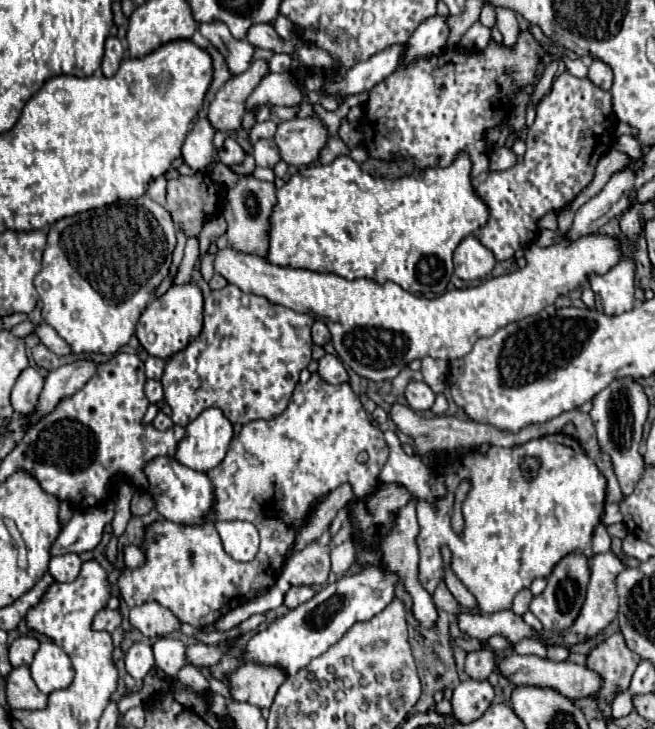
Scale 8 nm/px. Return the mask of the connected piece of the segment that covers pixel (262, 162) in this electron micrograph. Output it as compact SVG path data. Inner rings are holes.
M272 138L258 140L254 144L254 158L256 158L256 166L264 166L264 168L274 168L282 160L278 146L274 144Z

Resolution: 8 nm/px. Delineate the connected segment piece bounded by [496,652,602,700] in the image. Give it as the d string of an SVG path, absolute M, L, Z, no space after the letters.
M510 652L504 658L496 660L496 666L500 674L506 676L514 686L546 686L562 692L570 700L594 698L602 688L602 676L598 676L598 672L572 662L552 662L540 656L520 656L516 652Z

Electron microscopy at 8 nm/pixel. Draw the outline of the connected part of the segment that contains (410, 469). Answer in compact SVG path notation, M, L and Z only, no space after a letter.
M386 430L384 438L386 438L388 448L390 448L390 458L388 458L386 466L382 468L380 480L402 484L408 490L412 490L418 500L426 500L428 504L434 504L434 494L428 486L428 474L430 472L422 464L422 460L418 456L408 456L402 450L400 440L398 440L394 430Z

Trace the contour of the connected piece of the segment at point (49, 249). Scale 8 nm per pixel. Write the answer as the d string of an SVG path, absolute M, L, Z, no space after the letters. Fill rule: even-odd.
M146 194L136 200L118 200L104 208L58 220L48 228L42 270L34 278L34 286L42 300L44 322L68 342L74 354L116 354L128 344L140 314L152 300L160 282L168 276L174 248L176 224L170 212Z

